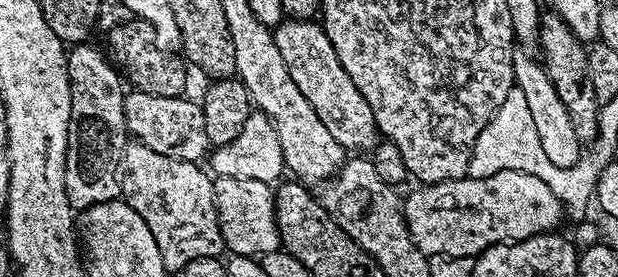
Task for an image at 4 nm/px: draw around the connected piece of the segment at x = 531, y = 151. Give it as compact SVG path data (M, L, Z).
M517 88L509 92L505 104L501 104L489 124L485 124L471 153L470 177L488 178L502 170L529 172L537 176L537 180L545 180L545 184L549 184L549 188L558 196L570 217L571 214L575 218L581 217L587 210L587 201L590 203L593 198L593 182L590 177L579 178L574 169L553 164L553 160L545 156L541 149L541 140L537 136L537 127L533 125L533 115L529 112L529 103Z

